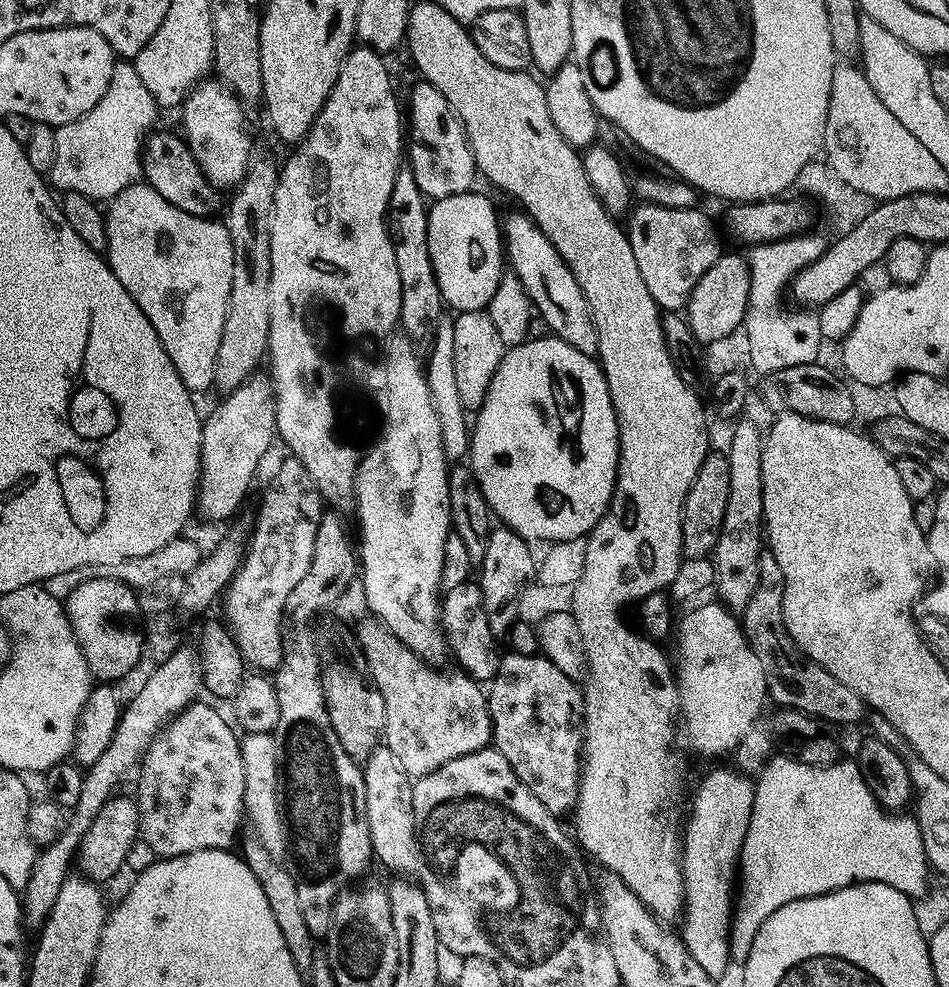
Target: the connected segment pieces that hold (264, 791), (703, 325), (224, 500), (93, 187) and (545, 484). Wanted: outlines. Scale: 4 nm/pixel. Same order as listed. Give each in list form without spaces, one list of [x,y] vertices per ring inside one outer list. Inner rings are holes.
[[[244,732],[240,741],[243,766],[246,769],[246,790],[244,791],[244,810],[247,823],[252,823],[260,844],[272,856],[287,857],[288,843],[284,833],[284,814],[280,807],[282,777],[276,737],[272,732]]]
[[[725,251],[706,270],[704,277],[694,286],[694,294],[688,300],[686,319],[697,341],[709,346],[717,341],[725,341],[743,325],[744,315],[748,313],[750,302],[750,270],[743,255]]]
[[[263,371],[253,372],[252,377],[242,386],[238,386],[233,392],[227,393],[223,397],[224,401],[205,415],[202,420],[200,433],[202,442],[200,443],[200,478],[196,486],[195,507],[208,520],[224,520],[227,516],[232,516],[240,508],[240,503],[244,500],[244,495],[248,492],[248,487],[252,484],[252,479],[256,476],[256,471],[260,468],[260,459],[264,456],[264,451],[272,444],[272,439],[277,439],[276,431],[276,399],[272,396],[271,379]]]
[[[117,63],[114,74],[110,78],[110,86],[106,86],[106,94],[102,94],[102,98],[98,98],[98,106],[94,106],[94,110],[82,114],[82,118],[69,124],[61,124],[56,128],[54,138],[56,157],[50,173],[51,187],[61,193],[77,192],[91,200],[107,202],[122,190],[137,183],[142,176],[142,145],[146,134],[157,127],[156,112],[158,113],[158,106],[154,102],[150,90],[146,90],[142,78],[138,78],[135,63]]]
[[[544,334],[541,340],[529,338],[523,344],[509,347],[505,351],[502,362],[488,387],[484,404],[480,407],[479,412],[475,413],[474,420],[476,420],[476,425],[472,428],[470,463],[472,473],[476,476],[478,486],[486,498],[493,517],[503,527],[513,528],[521,538],[529,542],[537,542],[536,540],[555,542],[579,536],[587,537],[588,533],[592,531],[592,527],[604,516],[604,512],[608,509],[608,503],[612,500],[612,491],[616,485],[616,467],[620,457],[618,422],[614,414],[614,406],[610,402],[607,380],[601,372],[600,364],[593,357],[582,354],[582,350],[574,350],[574,346],[562,342],[554,335]]]

